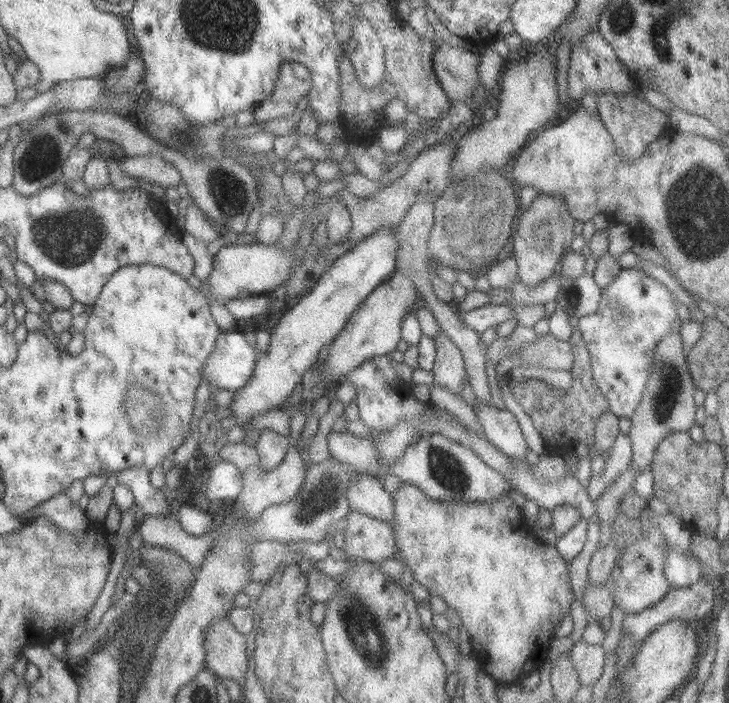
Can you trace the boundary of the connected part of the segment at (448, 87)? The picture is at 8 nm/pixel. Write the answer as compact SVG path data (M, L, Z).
M438 41L436 45L436 50L431 53L432 57L429 58L429 66L432 67L433 74L435 74L441 90L449 100L460 100L467 104L467 98L472 98L475 85L479 83L476 50L470 51L468 47L456 48L441 41Z

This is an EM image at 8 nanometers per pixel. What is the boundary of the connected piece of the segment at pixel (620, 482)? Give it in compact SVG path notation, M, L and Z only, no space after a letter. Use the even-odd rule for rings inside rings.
M629 466L623 474L619 474L613 484L608 486L596 499L595 511L597 511L597 522L599 523L600 548L606 544L611 537L611 521L619 513L619 501L625 493L632 488L633 480L637 472L633 466Z

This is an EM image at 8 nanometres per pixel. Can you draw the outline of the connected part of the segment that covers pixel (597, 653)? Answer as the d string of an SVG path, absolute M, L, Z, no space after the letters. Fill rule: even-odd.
M577 641L569 648L569 658L571 665L577 673L577 683L579 686L589 686L595 684L601 675L603 668L603 648L600 645L589 645L585 641Z

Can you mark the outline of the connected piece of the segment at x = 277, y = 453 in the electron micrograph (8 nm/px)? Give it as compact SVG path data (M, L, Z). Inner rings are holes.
M269 428L261 430L255 442L255 450L260 468L265 471L275 468L283 460L289 446L296 442L295 438L279 435Z

